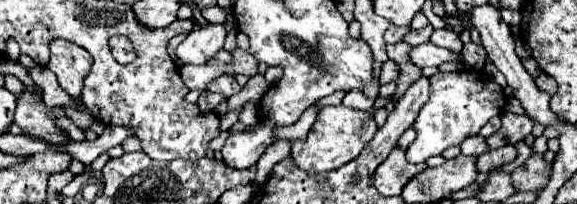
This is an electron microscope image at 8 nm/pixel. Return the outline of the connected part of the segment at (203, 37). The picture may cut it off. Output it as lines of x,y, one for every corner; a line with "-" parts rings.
205,24
191,30
191,34
175,48
177,58
183,64
205,64
223,48
225,26
223,24

